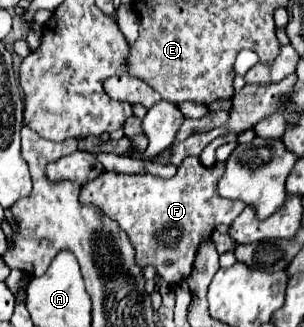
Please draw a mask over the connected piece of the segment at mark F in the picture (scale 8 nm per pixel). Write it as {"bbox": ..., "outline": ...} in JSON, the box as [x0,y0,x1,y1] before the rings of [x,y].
{"bbox":[79,155,245,285],"outline":[[[189,155],[171,179],[149,173],[121,175],[103,171],[97,179],[83,185],[79,199],[99,207],[121,225],[137,251],[137,263],[141,267],[153,265],[169,285],[175,285],[191,273],[197,247],[211,237],[215,225],[229,225],[245,209],[245,203],[239,199],[221,199],[217,195],[217,179],[223,173],[225,163],[205,169],[199,157]]]}

